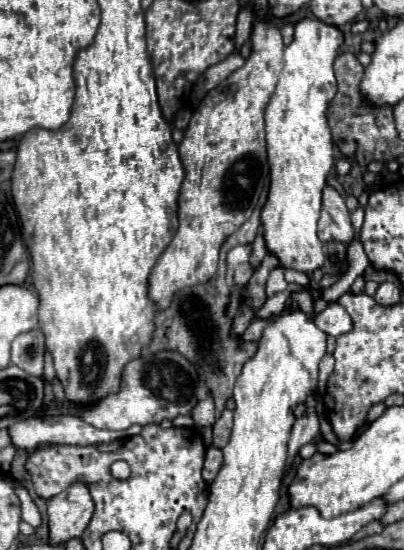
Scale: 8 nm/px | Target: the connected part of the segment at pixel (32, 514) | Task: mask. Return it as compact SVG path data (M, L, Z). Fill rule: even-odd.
M16 486L16 496L20 498L20 508L22 508L22 520L24 522L28 522L30 526L34 526L34 528L38 528L40 526L40 522L42 522L42 518L40 518L40 512L38 512L38 508L36 508L36 504L32 502L32 498L30 498L30 494L28 494L28 490L24 488L24 486Z

